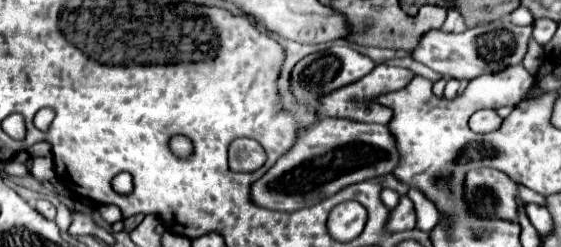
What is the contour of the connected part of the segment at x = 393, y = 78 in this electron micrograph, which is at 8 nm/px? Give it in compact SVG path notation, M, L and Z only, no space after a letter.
M382 63L380 67L376 67L372 73L368 73L364 79L358 79L356 83L344 85L328 95L324 95L324 99L320 99L318 109L316 109L316 117L332 117L332 119L352 119L358 123L382 123L388 125L392 119L392 111L376 111L376 103L372 103L372 99L376 95L388 93L388 91L398 91L404 89L410 81L414 79L414 73L402 67L392 67Z

